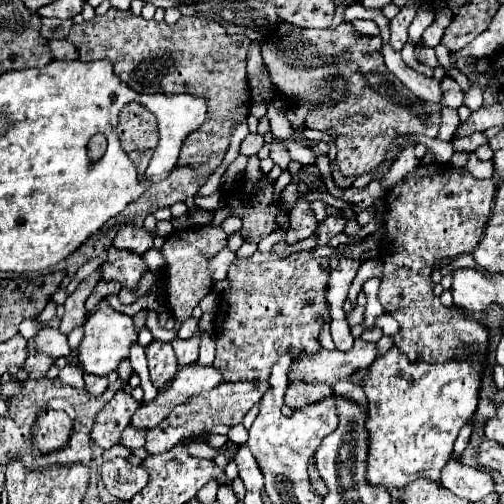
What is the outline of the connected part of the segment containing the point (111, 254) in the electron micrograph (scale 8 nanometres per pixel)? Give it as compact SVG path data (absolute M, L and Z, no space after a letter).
M113 246L107 250L107 258L99 266L101 280L105 280L105 282L117 280L117 282L121 282L123 288L129 288L129 290L137 288L145 270L147 270L147 266L141 256L131 254L129 250L117 250Z

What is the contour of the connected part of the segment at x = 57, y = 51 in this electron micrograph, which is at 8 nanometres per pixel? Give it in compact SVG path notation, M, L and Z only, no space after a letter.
M51 40L49 46L51 46L55 60L77 60L79 58L75 44L71 44L69 40Z

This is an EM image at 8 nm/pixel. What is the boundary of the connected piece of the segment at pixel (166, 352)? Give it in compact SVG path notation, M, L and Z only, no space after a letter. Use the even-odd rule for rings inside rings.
M153 340L145 348L145 354L147 354L149 372L151 372L151 380L153 380L155 388L163 388L177 370L177 358L175 358L173 346Z

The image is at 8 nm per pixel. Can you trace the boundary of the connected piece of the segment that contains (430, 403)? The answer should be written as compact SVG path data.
M389 350L385 356L379 356L367 372L367 380L363 386L369 398L369 418L367 418L367 432L369 432L369 458L367 458L367 484L383 486L387 490L403 488L423 476L427 470L433 470L433 482L441 484L441 470L451 458L453 444L459 436L459 430L471 420L473 412L477 410L477 392L481 386L483 364L481 358L475 356L475 362L443 362L439 366L431 364L413 364L403 358L397 350Z

